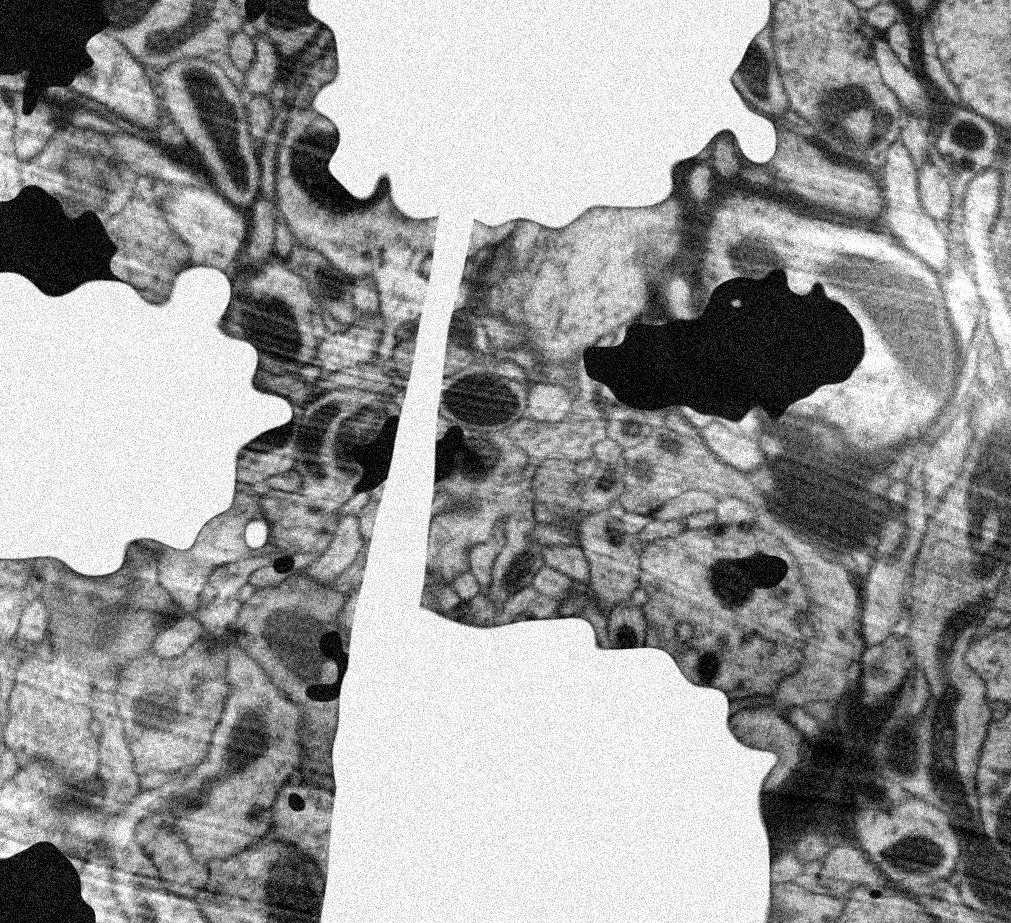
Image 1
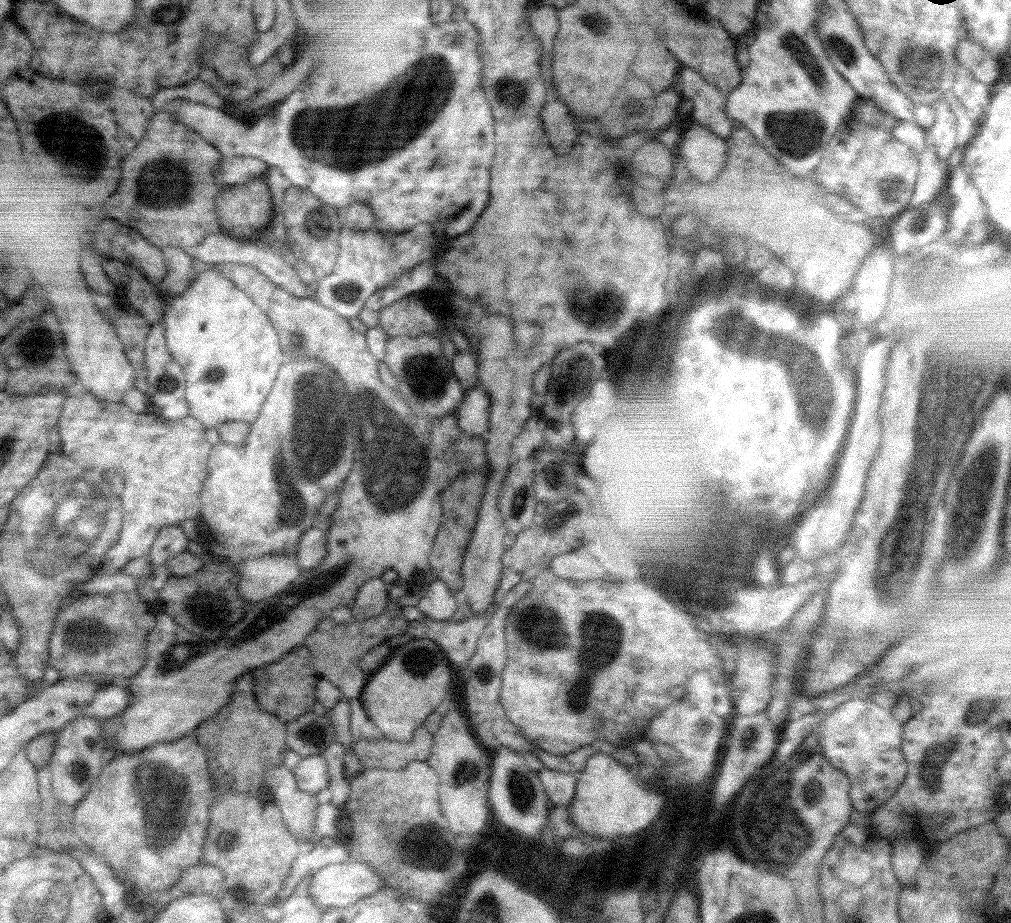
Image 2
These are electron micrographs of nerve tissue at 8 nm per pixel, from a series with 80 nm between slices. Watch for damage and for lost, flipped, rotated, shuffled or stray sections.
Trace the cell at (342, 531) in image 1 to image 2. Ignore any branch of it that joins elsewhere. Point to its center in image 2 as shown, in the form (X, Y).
(263, 577)

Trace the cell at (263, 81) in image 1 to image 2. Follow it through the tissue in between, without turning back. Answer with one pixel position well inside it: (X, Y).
(285, 27)

